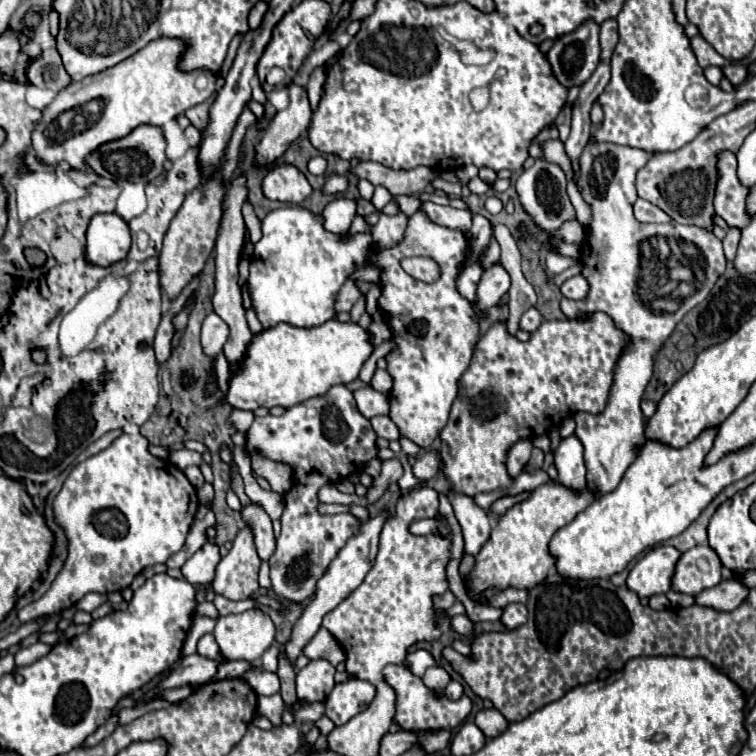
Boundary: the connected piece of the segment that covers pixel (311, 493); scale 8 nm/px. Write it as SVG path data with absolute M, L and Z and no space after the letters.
M334 385L320 397L288 407L280 417L256 417L246 431L248 451L260 451L262 455L274 461L284 461L294 469L292 489L284 495L284 513L280 517L282 531L276 541L276 553L270 559L272 589L278 597L296 603L306 601L340 547L344 547L348 537L356 535L358 527L352 523L354 515L316 513L316 493L324 483L336 483L338 479L358 473L370 459L376 459L376 439L378 435L370 421L356 409L352 391L346 385Z

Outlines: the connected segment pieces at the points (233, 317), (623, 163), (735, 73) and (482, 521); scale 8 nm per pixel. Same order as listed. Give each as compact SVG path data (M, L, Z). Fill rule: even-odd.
M236 179L234 185L226 191L226 199L224 199L224 215L220 221L220 233L216 239L216 293L212 297L214 303L214 311L216 315L220 315L228 327L230 327L230 337L224 345L224 355L230 363L232 369L232 359L240 359L240 355L244 355L244 343L248 343L248 339L252 339L248 321L246 321L246 309L242 303L242 287L238 283L238 261L240 261L240 251L242 251L242 243L244 243L244 233L246 233L246 225L242 219L242 205L246 199L246 187L244 187L244 179Z
M596 143L584 149L580 157L580 185L582 197L590 205L592 211L592 225L582 243L582 275L590 283L590 293L586 301L562 301L562 313L566 317L582 315L584 311L602 311L612 317L614 325L628 337L626 345L618 357L614 369L614 383L610 387L608 403L602 413L576 413L576 435L584 443L584 461L588 467L586 479L596 479L600 483L600 495L612 491L624 471L632 465L632 461L640 455L644 445L644 415L640 411L642 393L652 377L652 365L656 353L662 349L666 339L674 333L676 325L682 317L696 307L700 301L706 299L710 289L714 287L716 279L726 269L726 257L722 249L722 241L708 229L700 229L696 225L680 225L676 221L660 223L660 225L644 225L634 219L633 204L638 199L635 179L636 171L644 167L654 153L644 149L630 149L626 145L616 143ZM650 237L674 237L694 243L704 261L704 279L694 293L686 297L672 297L668 295L654 295L656 291L640 291L638 287L638 273L640 273L640 247L642 241Z
M722 65L722 75L732 83L732 85L738 85L746 79L748 71L746 71L746 65Z
M450 489L448 499L450 499L450 503L454 507L454 515L462 527L464 551L468 555L476 555L480 551L480 547L484 547L484 543L490 539L490 531L492 531L490 517L484 509L480 509L474 503L472 495Z

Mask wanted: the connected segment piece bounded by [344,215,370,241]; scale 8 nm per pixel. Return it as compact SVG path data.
M356 215L350 227L349 235L347 235L347 237L344 237L344 241L348 241L348 239L351 239L356 233L368 232L369 230L370 226L367 224L364 217Z

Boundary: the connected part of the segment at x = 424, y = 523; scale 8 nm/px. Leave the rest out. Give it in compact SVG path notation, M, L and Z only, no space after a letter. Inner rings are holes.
M422 519L420 523L412 523L410 531L412 531L414 535L426 535L428 531L440 531L440 533L444 535L444 529L442 529L440 523L436 523L434 519Z

